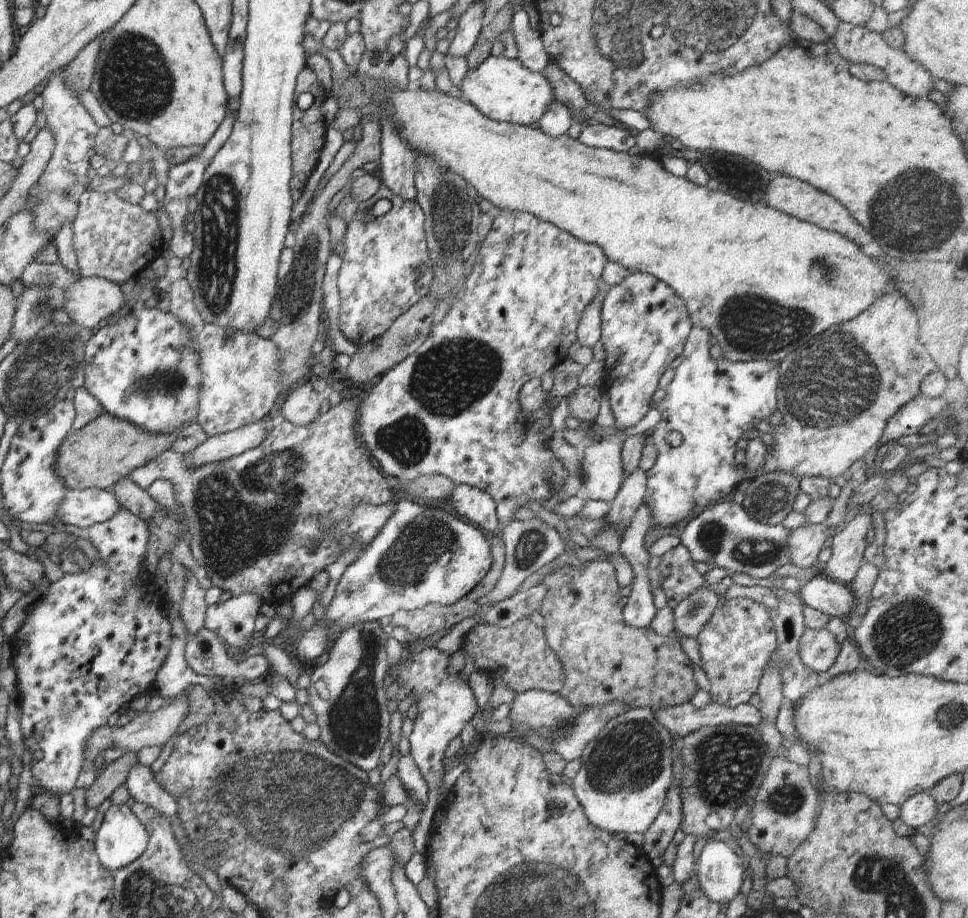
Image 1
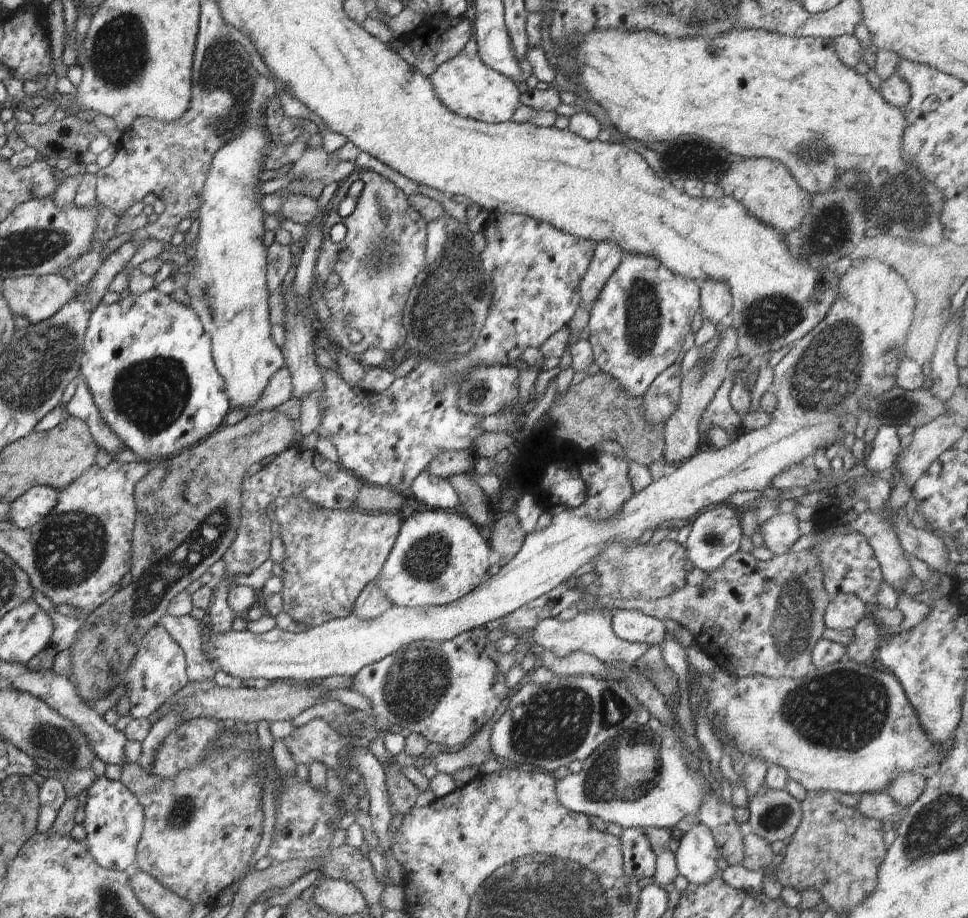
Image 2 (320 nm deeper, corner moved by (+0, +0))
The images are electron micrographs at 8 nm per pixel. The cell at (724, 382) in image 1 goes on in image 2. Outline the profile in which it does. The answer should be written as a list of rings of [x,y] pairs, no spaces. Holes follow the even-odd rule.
[[[704,279],[700,282],[700,288],[703,320],[718,324],[727,319],[733,305],[733,296],[728,283],[726,281]]]

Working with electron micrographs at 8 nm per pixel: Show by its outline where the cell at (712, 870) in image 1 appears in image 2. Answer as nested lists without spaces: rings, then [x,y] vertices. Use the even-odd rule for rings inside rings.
[[[698,823],[679,838],[679,847],[675,854],[679,876],[689,883],[706,884],[714,878],[718,867],[716,858],[718,846],[712,831]]]

